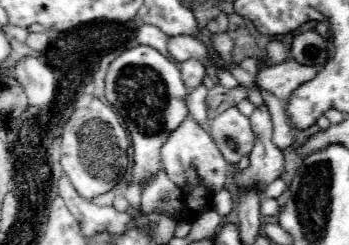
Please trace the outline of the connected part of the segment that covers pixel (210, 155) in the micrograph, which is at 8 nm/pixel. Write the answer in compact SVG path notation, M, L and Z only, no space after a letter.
M185 118L181 122L181 126L177 130L173 130L173 134L169 134L165 146L161 148L161 160L163 160L163 168L165 172L169 174L169 178L177 184L177 186L185 186L185 172L189 168L189 164L197 166L203 182L207 184L207 188L211 192L217 192L223 188L225 184L225 178L227 178L227 162L223 158L223 154L217 150L215 142L211 140L211 136L201 128L197 126L191 118Z

